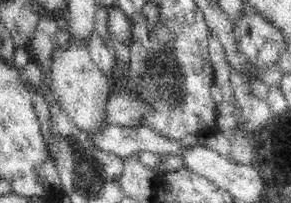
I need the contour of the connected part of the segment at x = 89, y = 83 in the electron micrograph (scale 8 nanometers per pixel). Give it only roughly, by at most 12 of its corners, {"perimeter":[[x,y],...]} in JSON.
{"perimeter":[[55,47],[51,90],[75,125],[111,125],[111,83],[90,50]]}

